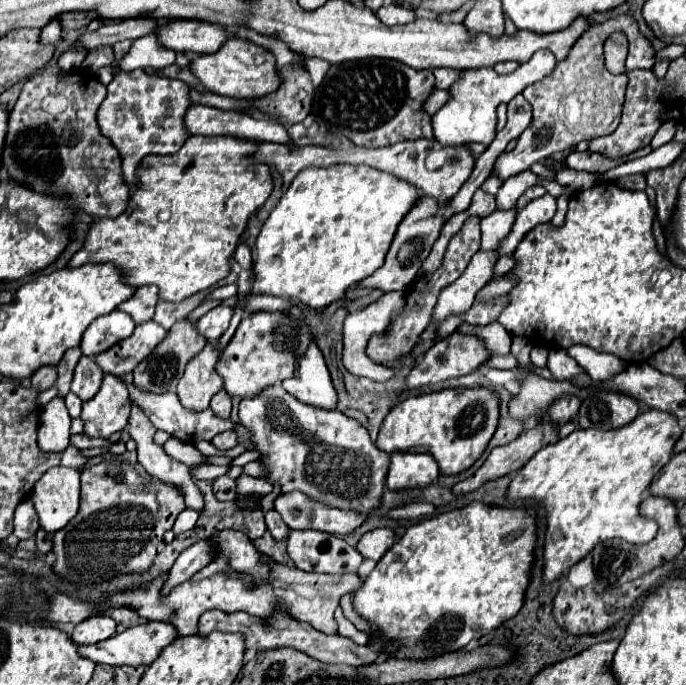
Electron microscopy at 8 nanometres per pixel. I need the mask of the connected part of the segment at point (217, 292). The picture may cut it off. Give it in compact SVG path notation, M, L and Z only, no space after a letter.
M232 283L232 285L224 285L224 287L214 289L214 291L208 295L208 299L230 299L230 297L236 295L236 291L238 291L238 287L236 287L234 283Z

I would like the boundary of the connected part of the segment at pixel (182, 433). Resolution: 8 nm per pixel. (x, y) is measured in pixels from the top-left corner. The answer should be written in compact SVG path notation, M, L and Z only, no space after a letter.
M132 383L128 385L128 391L130 391L130 399L142 407L142 411L148 415L148 419L154 423L156 429L162 429L162 431L170 433L172 437L176 437L176 439L180 439L180 441L186 441L186 443L194 443L194 441L198 441L198 439L212 441L212 437L214 437L216 433L230 431L230 429L236 429L236 427L238 427L238 423L234 423L232 419L216 417L216 415L212 413L212 409L204 409L204 411L184 409L184 405L180 405L176 393L154 395L154 393L146 393L146 391L136 389Z

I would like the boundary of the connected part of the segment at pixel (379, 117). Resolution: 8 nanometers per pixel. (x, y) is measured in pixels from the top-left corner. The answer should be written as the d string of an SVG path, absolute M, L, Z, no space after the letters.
M360 59L360 61L346 61L346 63L338 63L338 65L330 65L324 81L318 85L316 93L314 93L314 103L312 103L312 117L314 121L318 123L320 131L322 133L332 133L336 137L344 137L344 139L350 139L354 145L358 147L384 147L384 145L392 145L392 143L398 143L398 141L408 141L408 139L420 139L420 137L428 137L432 139L432 125L430 125L430 117L422 111L422 103L426 101L426 97L434 91L434 75L432 71L424 69L424 71L416 71L416 69L410 69L408 65L404 63L398 63L398 61L390 61L390 59Z

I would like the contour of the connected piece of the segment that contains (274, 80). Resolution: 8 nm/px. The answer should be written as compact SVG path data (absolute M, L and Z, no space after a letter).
M228 39L220 47L220 51L212 55L200 55L190 63L190 71L202 81L206 91L216 95L236 97L236 99L250 99L250 101L270 95L282 83L276 67L276 57L266 49L262 57L262 47L244 39Z

